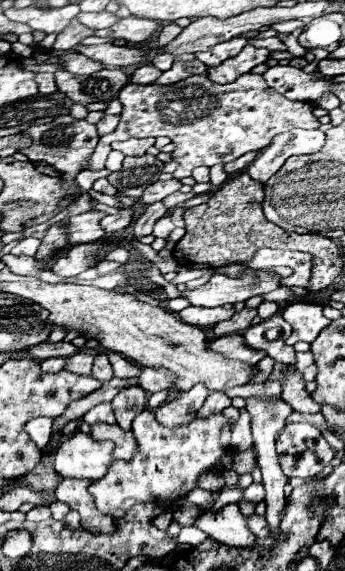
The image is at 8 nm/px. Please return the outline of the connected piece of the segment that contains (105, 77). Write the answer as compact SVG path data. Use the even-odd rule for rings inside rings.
M103 69L101 75L73 75L69 71L55 73L57 87L75 103L87 105L93 101L109 103L117 99L121 87L129 81L121 69Z

